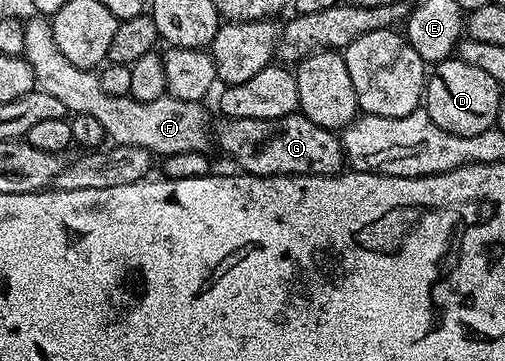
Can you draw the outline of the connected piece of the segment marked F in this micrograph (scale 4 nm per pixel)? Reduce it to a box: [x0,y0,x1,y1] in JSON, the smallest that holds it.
[23,16,209,156]

